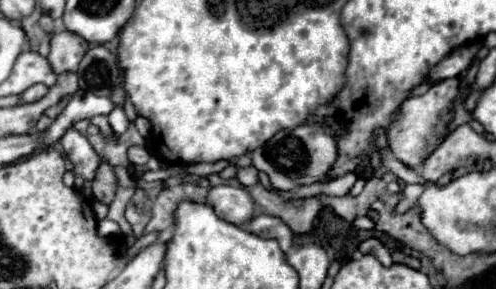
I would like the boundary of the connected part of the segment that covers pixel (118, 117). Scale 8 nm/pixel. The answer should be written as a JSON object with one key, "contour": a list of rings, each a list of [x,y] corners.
{"contour":[[[115,107],[111,113],[109,113],[109,123],[111,123],[111,127],[113,127],[113,131],[115,133],[125,133],[127,131],[127,127],[129,127],[129,121],[127,121],[127,115],[125,115],[125,111],[121,109],[121,107]]]}

